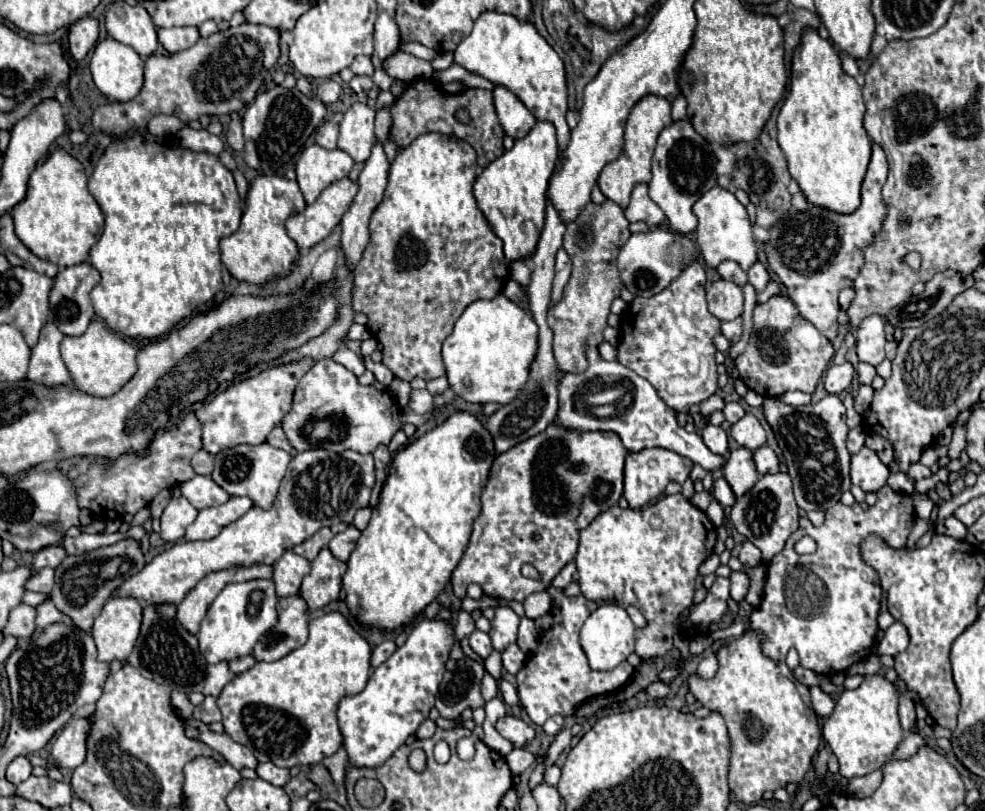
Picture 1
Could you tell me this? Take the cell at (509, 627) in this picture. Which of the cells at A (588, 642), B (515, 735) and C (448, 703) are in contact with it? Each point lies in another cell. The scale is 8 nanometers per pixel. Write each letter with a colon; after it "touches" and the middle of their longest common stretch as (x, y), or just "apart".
A: apart
B: apart
C: apart

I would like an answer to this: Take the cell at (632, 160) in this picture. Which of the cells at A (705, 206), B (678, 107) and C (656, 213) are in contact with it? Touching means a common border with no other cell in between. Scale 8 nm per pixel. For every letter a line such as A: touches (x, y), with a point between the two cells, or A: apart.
A: apart
B: touches (671, 111)
C: touches (631, 192)

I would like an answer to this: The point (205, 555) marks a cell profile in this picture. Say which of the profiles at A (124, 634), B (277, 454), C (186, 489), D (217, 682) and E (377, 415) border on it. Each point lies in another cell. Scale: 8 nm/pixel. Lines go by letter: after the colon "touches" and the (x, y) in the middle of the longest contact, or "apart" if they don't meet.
A: touches (130, 597)
B: touches (277, 489)
C: apart
D: touches (158, 604)
E: touches (334, 451)

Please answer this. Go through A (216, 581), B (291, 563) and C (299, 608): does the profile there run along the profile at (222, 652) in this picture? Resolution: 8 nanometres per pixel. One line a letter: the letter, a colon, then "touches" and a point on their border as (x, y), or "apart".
A: touches (220, 591)
B: touches (275, 587)
C: touches (270, 628)

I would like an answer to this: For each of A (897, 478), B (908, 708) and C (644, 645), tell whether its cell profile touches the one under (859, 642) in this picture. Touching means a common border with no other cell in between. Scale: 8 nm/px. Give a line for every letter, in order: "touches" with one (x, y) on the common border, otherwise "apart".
A: touches (898, 491)
B: apart
C: apart

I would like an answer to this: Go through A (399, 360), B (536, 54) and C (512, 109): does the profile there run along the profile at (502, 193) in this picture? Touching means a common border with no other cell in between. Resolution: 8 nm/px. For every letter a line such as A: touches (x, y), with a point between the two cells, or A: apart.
A: touches (486, 219)
B: touches (555, 133)
C: touches (528, 132)

